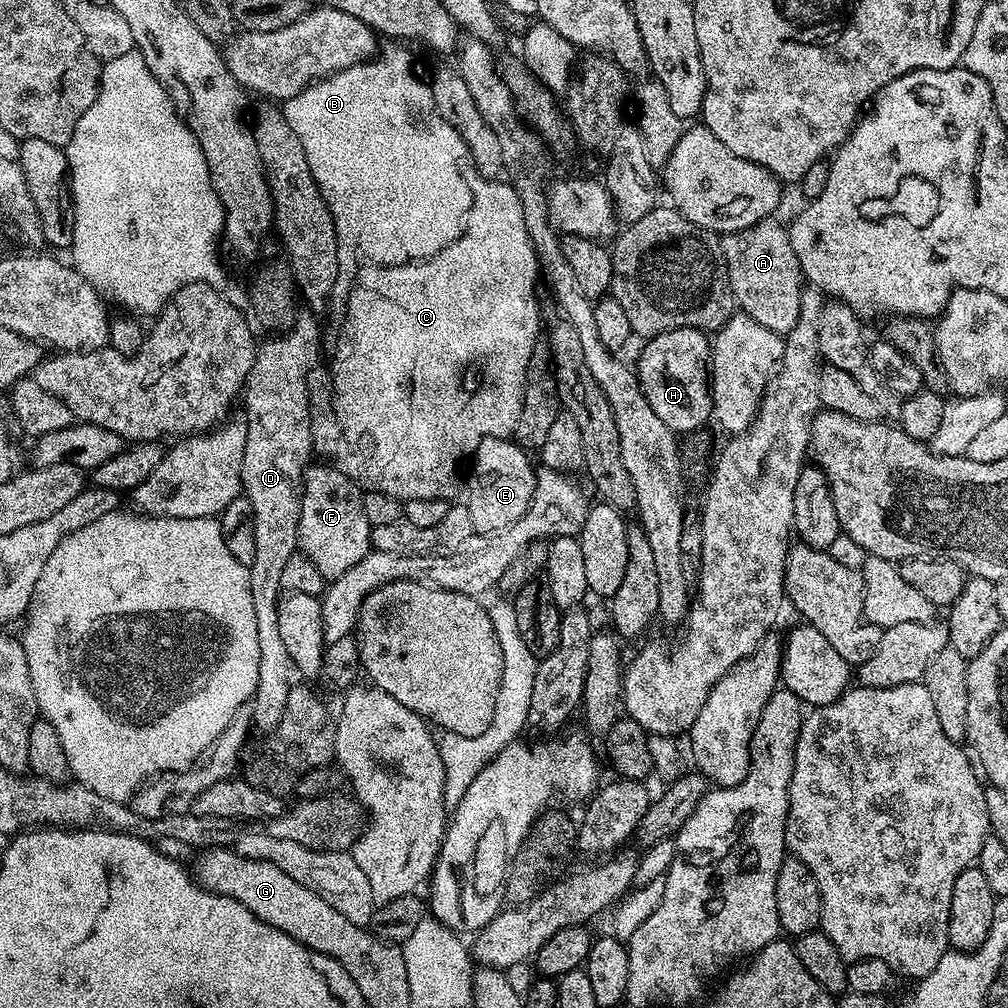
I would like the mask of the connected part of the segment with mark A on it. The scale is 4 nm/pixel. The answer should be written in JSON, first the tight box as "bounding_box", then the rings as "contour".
{"bounding_box":[720,218,806,334],"contour":[[[769,218],[754,226],[746,226],[746,230],[723,233],[720,245],[739,311],[766,326],[766,330],[781,334],[794,330],[800,318],[806,281],[800,270],[798,254],[794,254],[794,246],[790,246],[787,227],[783,223],[780,225],[776,218]]]}

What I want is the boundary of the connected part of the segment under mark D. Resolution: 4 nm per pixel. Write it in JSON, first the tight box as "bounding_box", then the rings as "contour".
{"bounding_box":[242,314,322,734],"contour":[[[312,314],[297,315],[296,321],[286,332],[273,335],[259,345],[254,358],[254,366],[244,385],[242,404],[248,407],[248,437],[246,450],[242,454],[242,492],[254,506],[254,562],[250,565],[250,598],[254,598],[254,619],[258,625],[258,686],[253,694],[250,707],[252,723],[255,731],[267,734],[275,730],[288,701],[290,679],[290,661],[286,654],[286,645],[278,631],[278,606],[282,599],[282,569],[286,561],[298,551],[298,522],[302,514],[302,494],[304,493],[304,469],[309,467],[313,459],[312,451],[312,419],[308,409],[308,391],[306,390],[306,374],[321,363],[322,325]]]}

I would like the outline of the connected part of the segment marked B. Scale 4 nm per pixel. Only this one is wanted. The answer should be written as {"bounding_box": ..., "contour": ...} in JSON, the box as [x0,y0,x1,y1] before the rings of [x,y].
{"bounding_box":[282,47,473,265],"contour":[[[396,47],[400,48],[388,48],[384,53],[381,51],[375,58],[365,59],[325,80],[309,85],[301,93],[295,94],[282,104],[286,122],[290,122],[294,134],[298,134],[298,142],[302,142],[302,150],[306,150],[306,158],[310,162],[310,174],[314,174],[314,182],[318,182],[318,190],[322,190],[322,198],[326,198],[326,206],[336,226],[338,252],[344,252],[344,228],[348,228],[348,240],[352,240],[352,248],[364,248],[368,256],[389,261],[392,265],[427,260],[428,257],[438,255],[443,248],[453,244],[469,227],[473,203],[472,184],[460,169],[460,159],[465,159],[466,156],[464,139],[460,137],[454,126],[448,124],[434,111],[431,87],[425,81],[423,84],[416,77],[416,72],[412,69],[412,56],[404,49],[407,47]]]}

